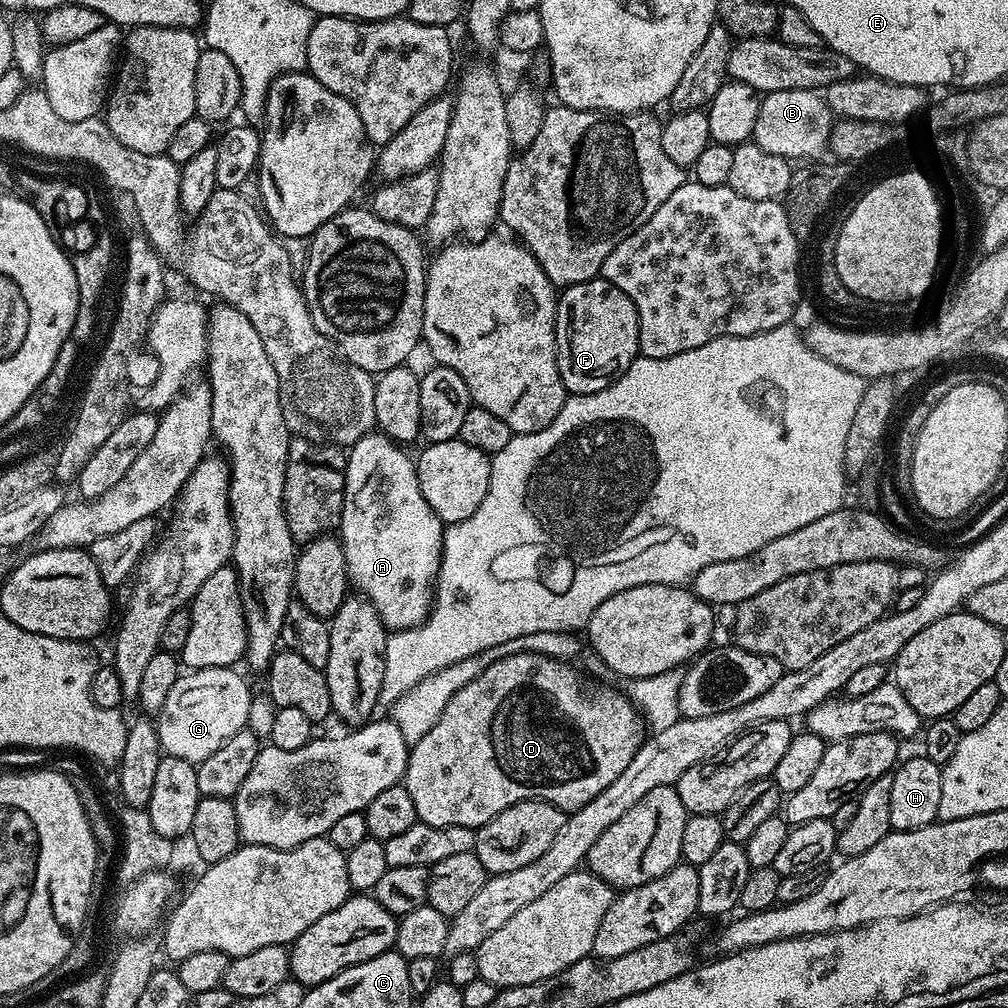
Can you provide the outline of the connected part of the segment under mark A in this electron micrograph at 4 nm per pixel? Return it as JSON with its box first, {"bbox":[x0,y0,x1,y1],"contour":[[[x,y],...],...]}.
{"bbox":[338,430,446,632],"contour":[[[373,430],[367,436],[363,436],[358,443],[351,445],[347,449],[346,455],[350,462],[346,466],[346,474],[344,475],[344,505],[342,506],[342,514],[338,525],[338,539],[342,550],[346,554],[346,566],[348,567],[348,579],[351,587],[359,595],[370,601],[374,606],[374,610],[378,610],[378,618],[382,618],[385,628],[398,632],[407,628],[418,627],[428,616],[428,611],[432,609],[434,585],[436,583],[436,575],[440,569],[444,530],[446,527],[438,518],[438,514],[434,514],[434,510],[430,510],[430,502],[426,502],[426,498],[422,498],[422,490],[418,486],[418,474],[416,473],[413,457],[411,455],[408,457],[400,448],[403,447],[397,441],[381,434],[379,431]]]}

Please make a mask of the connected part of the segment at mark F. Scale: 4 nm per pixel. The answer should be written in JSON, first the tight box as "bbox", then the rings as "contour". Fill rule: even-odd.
{"bbox":[556,278,640,396],"contour":[[[597,278],[567,285],[559,293],[556,302],[556,365],[565,393],[581,396],[606,390],[606,386],[610,386],[616,377],[627,370],[630,362],[636,359],[640,350],[639,329],[634,302],[630,302],[630,298],[610,281]]]}

